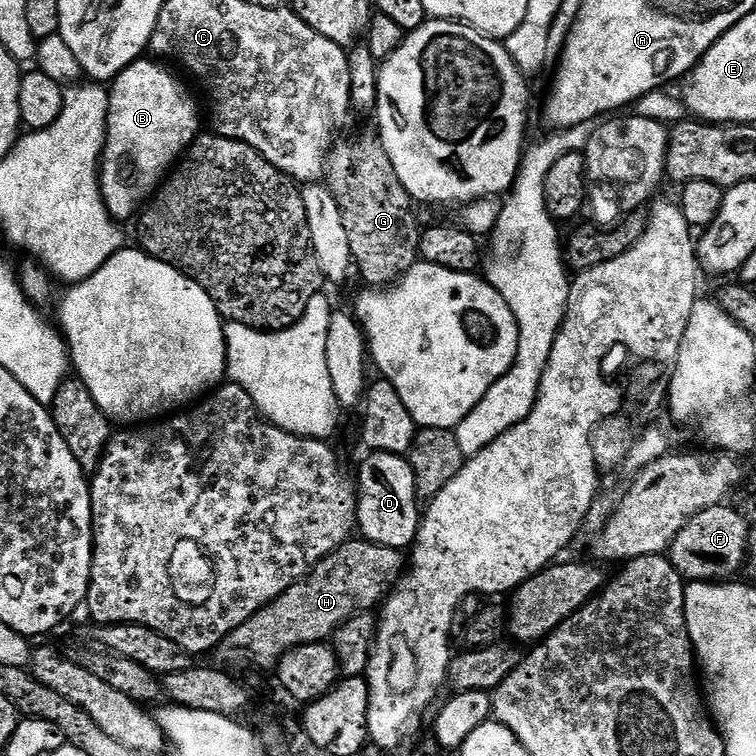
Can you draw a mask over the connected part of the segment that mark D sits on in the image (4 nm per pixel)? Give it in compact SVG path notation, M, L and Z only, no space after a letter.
M373 451L367 455L360 464L360 476L358 472L356 522L359 535L387 548L411 549L422 515L422 504L414 486L414 470L402 456Z

